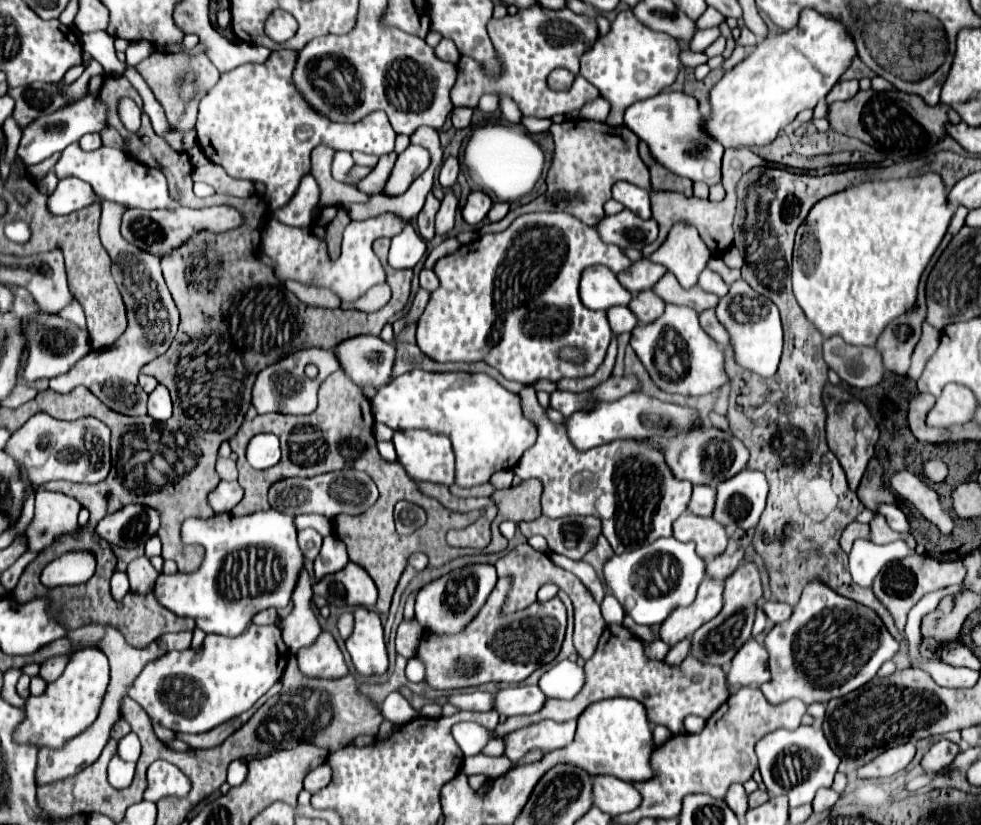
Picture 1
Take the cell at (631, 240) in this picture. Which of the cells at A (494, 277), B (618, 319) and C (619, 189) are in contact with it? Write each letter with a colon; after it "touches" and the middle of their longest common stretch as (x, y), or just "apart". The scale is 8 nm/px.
A: touches (605, 241)
B: apart
C: touches (637, 215)

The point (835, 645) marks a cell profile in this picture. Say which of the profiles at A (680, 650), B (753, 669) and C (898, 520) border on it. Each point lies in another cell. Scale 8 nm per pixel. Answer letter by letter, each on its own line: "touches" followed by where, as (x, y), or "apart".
A: apart
B: touches (768, 665)
C: apart

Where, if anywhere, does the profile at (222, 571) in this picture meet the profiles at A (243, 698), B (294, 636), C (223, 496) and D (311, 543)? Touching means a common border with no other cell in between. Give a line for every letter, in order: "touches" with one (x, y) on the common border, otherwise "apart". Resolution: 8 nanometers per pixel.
A: touches (227, 635)
B: touches (296, 585)
C: touches (221, 512)
D: touches (300, 546)

